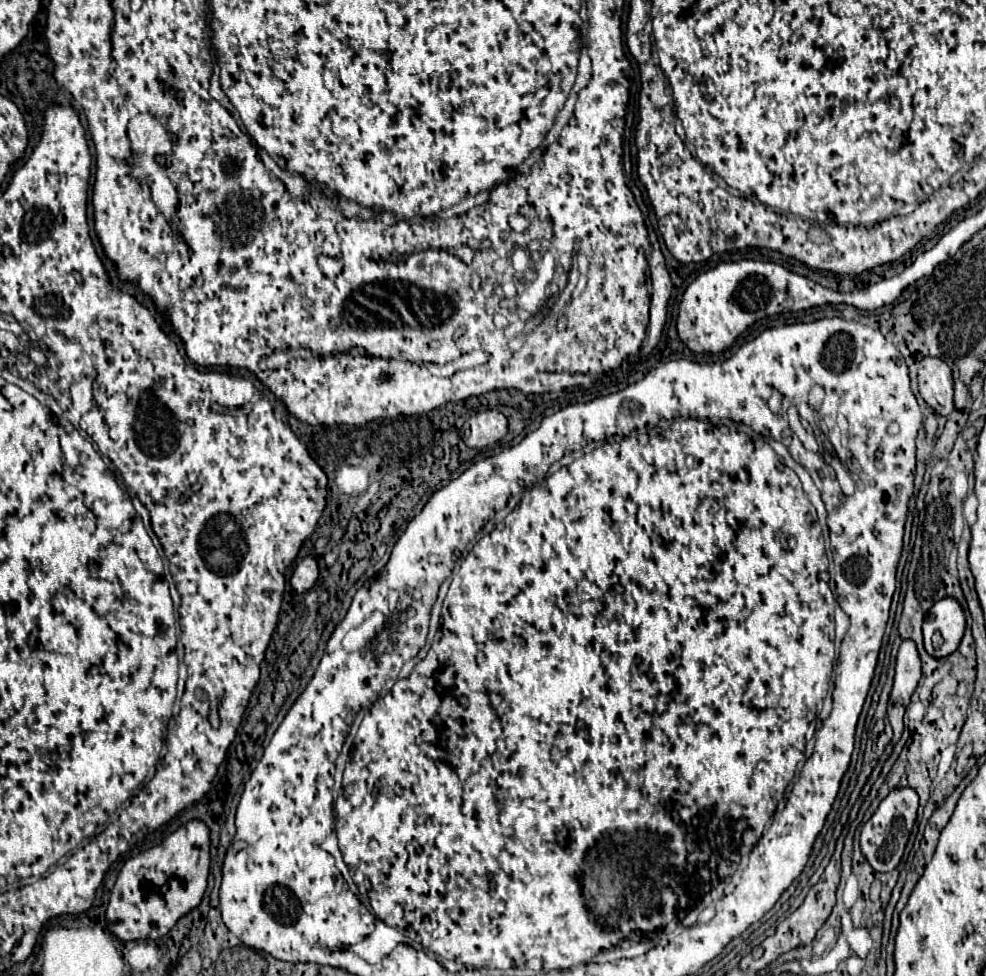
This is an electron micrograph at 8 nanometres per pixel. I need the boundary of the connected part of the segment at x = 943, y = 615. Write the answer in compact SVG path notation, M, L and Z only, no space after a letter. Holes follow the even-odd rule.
M943 598L933 604L933 608L927 612L923 622L923 636L925 636L925 648L931 656L943 658L957 650L965 630L965 614L961 604L955 598ZM935 632L941 632L943 646L935 648L931 638Z

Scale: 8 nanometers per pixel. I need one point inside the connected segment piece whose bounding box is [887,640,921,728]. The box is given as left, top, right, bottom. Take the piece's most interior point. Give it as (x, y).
(908, 672)

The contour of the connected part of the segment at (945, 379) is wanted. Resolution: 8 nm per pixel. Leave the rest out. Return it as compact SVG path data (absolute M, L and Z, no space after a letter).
M927 356L919 364L919 394L941 416L953 412L953 372L951 368L933 356Z

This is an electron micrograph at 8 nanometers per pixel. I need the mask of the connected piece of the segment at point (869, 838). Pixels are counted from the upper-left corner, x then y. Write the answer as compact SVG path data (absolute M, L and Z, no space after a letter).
M897 788L891 790L889 796L879 804L877 812L871 816L871 820L861 830L861 852L877 872L891 872L897 868L905 844L909 840L909 834L917 820L917 809L919 808L919 796L913 788Z

